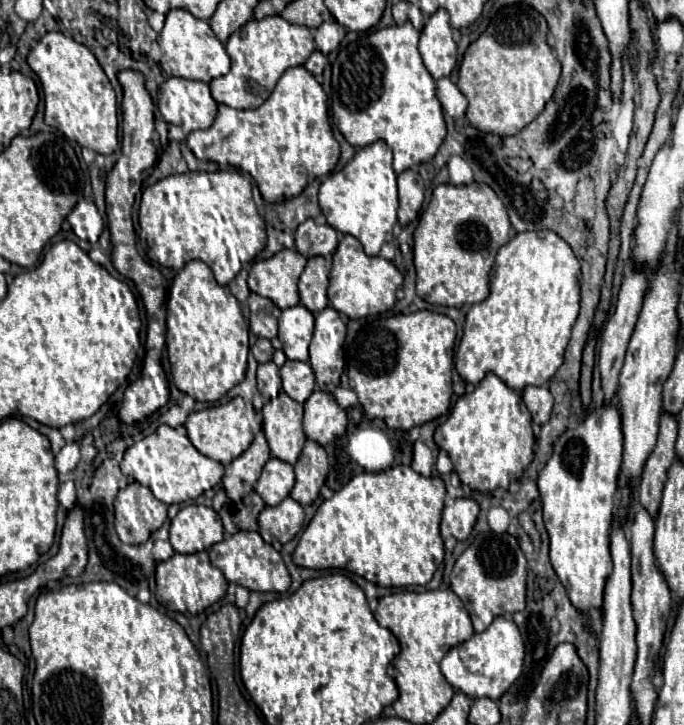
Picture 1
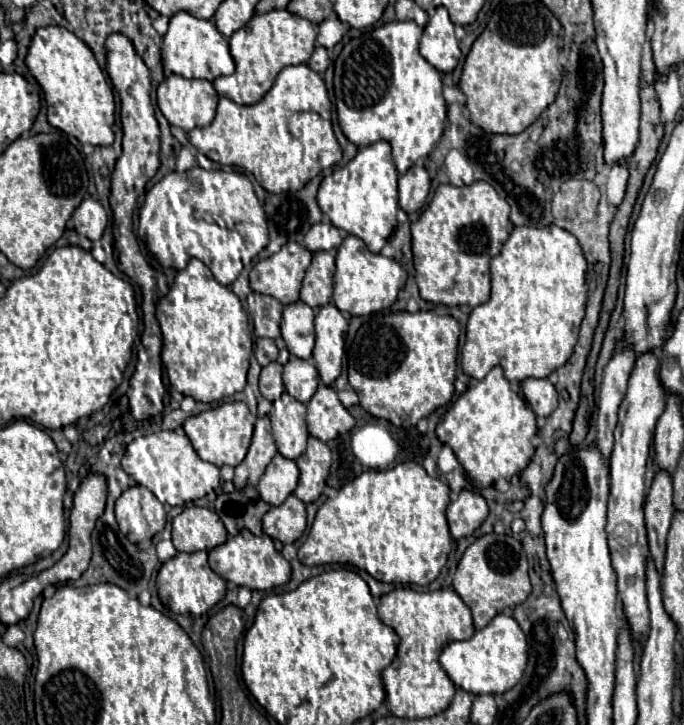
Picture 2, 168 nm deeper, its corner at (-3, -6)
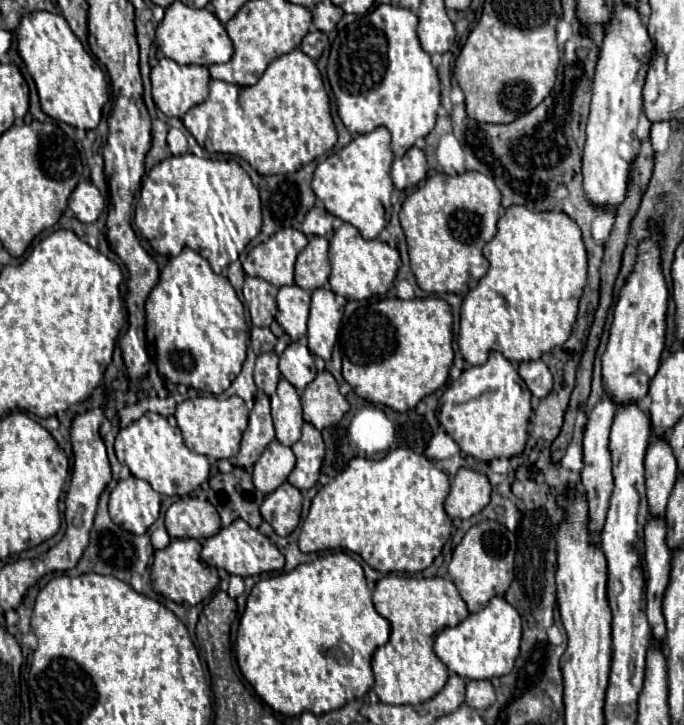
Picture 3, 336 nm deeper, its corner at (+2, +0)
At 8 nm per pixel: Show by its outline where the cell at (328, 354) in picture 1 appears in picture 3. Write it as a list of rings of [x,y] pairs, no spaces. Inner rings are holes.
[[[323,287],[315,289],[311,295],[307,339],[309,339],[311,353],[321,357],[323,361],[331,359],[341,317],[343,317],[343,307],[337,301],[337,295],[331,289],[323,289]]]

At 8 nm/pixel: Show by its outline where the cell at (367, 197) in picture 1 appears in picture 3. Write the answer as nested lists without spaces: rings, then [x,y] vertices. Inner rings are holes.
[[[377,127],[371,133],[355,137],[339,153],[329,155],[323,163],[319,163],[311,183],[313,191],[331,215],[355,225],[363,237],[375,239],[387,223],[385,207],[391,207],[393,159],[391,135],[385,127]]]

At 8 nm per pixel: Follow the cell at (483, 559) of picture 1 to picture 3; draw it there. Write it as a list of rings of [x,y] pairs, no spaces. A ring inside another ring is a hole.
[[[481,521],[473,525],[463,541],[455,547],[449,563],[449,577],[455,583],[459,595],[467,603],[469,613],[477,613],[487,607],[491,597],[503,597],[511,585],[515,567],[515,535],[497,521]]]

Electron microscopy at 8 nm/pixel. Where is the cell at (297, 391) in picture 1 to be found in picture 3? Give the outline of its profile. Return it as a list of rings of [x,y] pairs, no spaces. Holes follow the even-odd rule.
[[[289,343],[283,355],[279,357],[279,371],[283,379],[287,379],[295,389],[305,389],[307,383],[313,381],[317,375],[313,355],[309,353],[307,345],[303,343]]]

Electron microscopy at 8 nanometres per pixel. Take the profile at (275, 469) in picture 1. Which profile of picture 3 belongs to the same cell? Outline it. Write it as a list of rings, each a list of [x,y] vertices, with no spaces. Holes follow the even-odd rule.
[[[271,441],[271,445],[267,445],[263,455],[255,463],[253,485],[261,493],[269,495],[281,483],[287,481],[293,467],[295,467],[295,455],[293,455],[291,447],[285,447],[279,441]]]

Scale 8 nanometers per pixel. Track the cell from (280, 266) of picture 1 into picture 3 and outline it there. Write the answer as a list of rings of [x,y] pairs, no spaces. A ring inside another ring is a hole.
[[[279,229],[269,241],[259,243],[245,259],[243,269],[249,277],[265,279],[275,287],[293,285],[297,255],[305,249],[307,237],[299,229]]]

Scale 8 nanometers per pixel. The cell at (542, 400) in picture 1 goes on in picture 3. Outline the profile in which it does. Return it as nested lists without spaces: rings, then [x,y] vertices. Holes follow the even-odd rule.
[[[539,359],[539,361],[527,361],[519,365],[519,375],[525,381],[527,389],[533,393],[533,397],[537,399],[545,399],[551,393],[553,387],[553,377],[547,369],[547,365]]]

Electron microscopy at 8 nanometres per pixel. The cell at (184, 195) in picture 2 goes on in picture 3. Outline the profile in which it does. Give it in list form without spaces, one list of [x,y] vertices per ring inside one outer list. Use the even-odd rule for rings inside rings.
[[[185,153],[157,163],[143,179],[135,225],[159,255],[175,257],[183,247],[189,247],[205,257],[219,275],[257,237],[261,229],[260,195],[237,161],[215,161]]]

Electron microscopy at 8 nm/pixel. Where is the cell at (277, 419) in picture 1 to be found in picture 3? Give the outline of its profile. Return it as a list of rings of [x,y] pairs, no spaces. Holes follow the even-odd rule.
[[[281,379],[277,385],[277,407],[273,407],[273,423],[275,423],[275,433],[277,441],[291,447],[299,441],[301,437],[301,427],[303,427],[303,415],[301,415],[301,401],[297,395],[297,389]]]

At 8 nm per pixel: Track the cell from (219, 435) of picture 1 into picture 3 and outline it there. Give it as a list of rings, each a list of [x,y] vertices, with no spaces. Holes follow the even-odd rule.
[[[215,395],[209,397],[195,397],[195,399],[185,399],[183,403],[177,405],[175,411],[177,425],[183,433],[183,441],[189,451],[201,453],[209,459],[231,459],[239,453],[239,443],[241,435],[247,429],[247,419],[249,419],[249,409],[245,407],[245,401],[237,395],[219,399]]]

